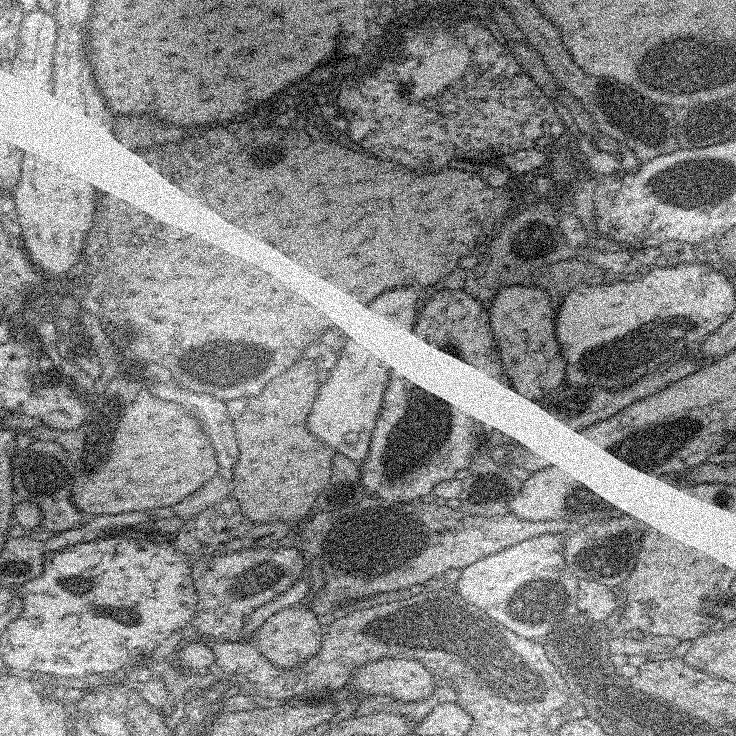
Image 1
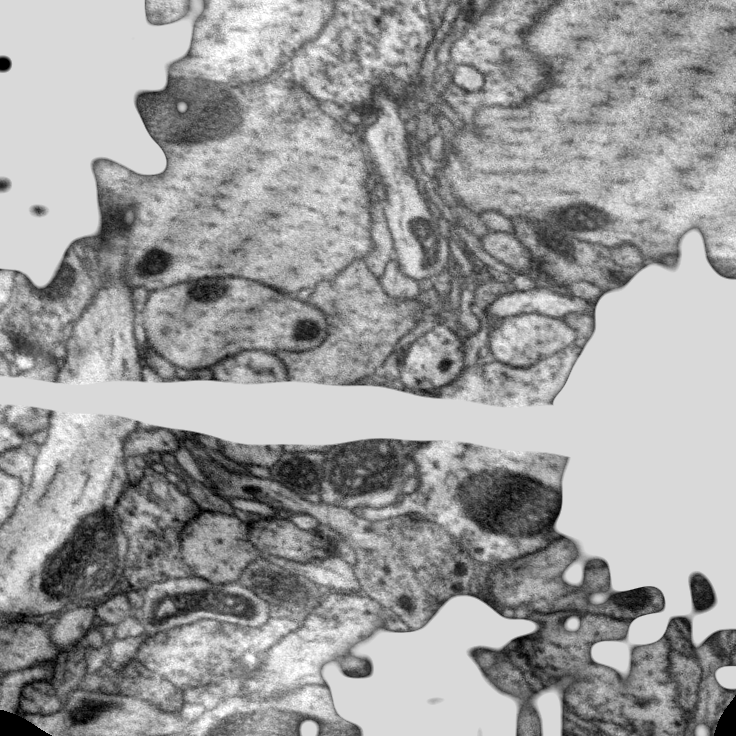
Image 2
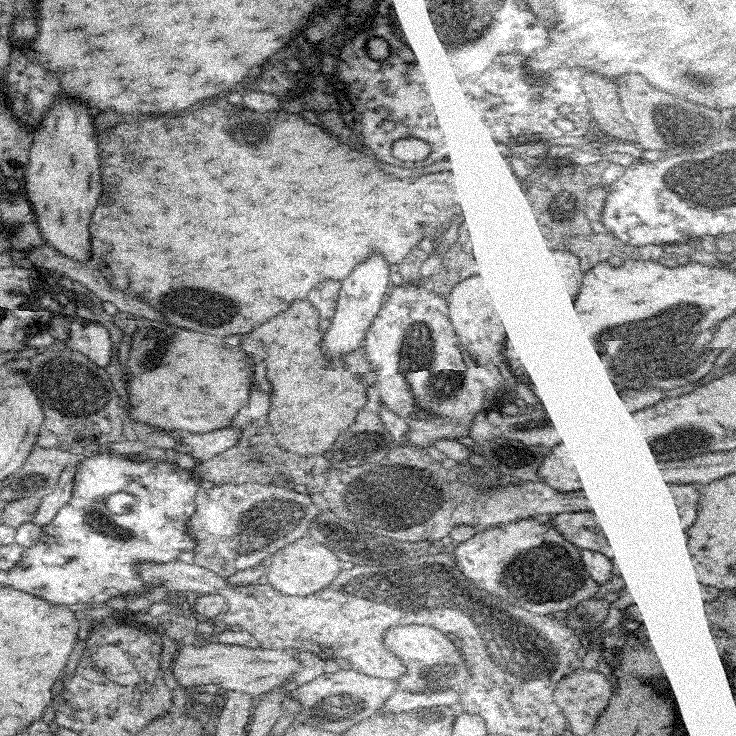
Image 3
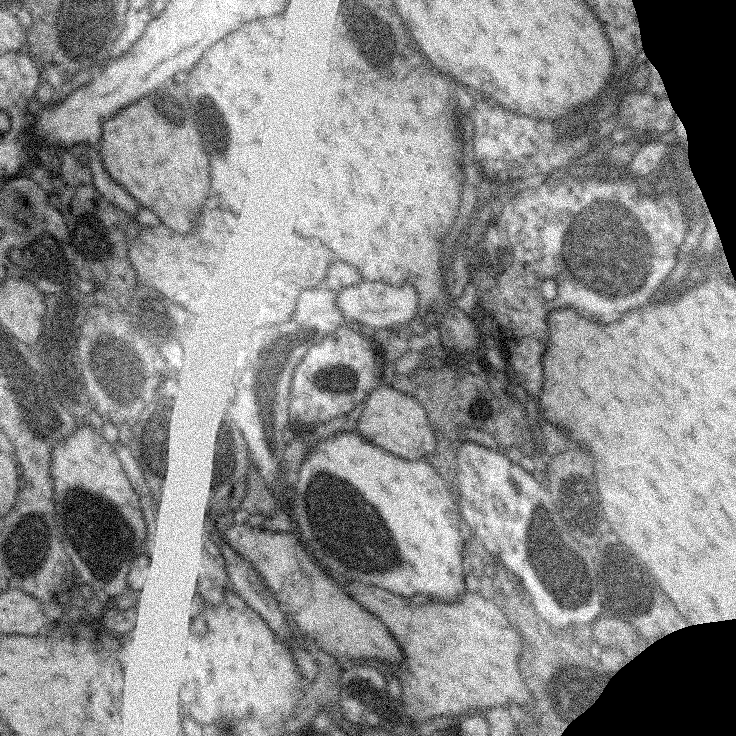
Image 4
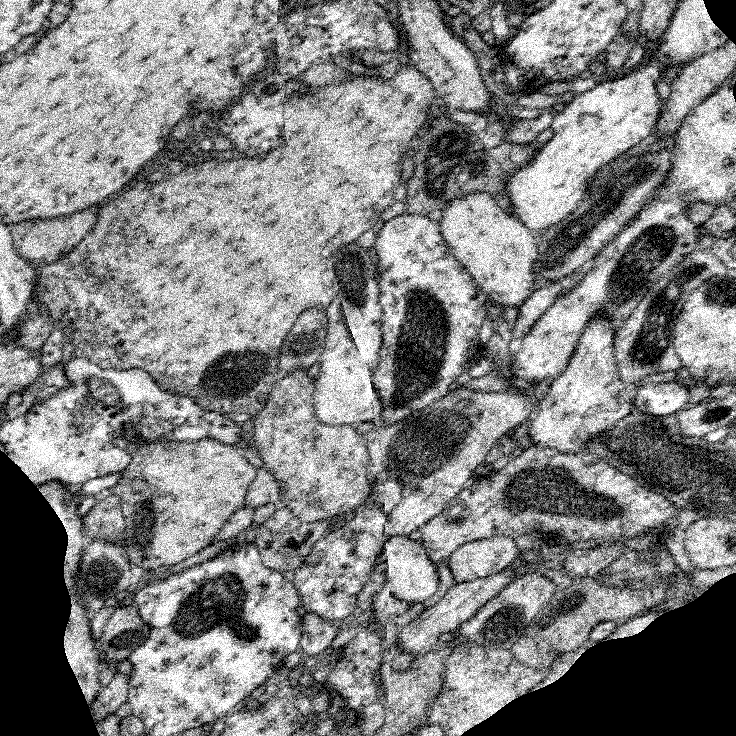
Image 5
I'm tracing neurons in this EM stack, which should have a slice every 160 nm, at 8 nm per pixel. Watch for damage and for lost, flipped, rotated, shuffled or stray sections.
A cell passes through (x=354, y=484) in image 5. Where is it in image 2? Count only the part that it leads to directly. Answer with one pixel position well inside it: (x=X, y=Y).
(x=365, y=323)

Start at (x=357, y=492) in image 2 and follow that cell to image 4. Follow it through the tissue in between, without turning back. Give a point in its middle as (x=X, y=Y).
(x=263, y=361)

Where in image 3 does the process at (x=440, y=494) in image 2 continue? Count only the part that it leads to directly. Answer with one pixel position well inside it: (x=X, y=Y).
(x=628, y=325)

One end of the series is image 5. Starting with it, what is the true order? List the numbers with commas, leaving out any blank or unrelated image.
5, 1, 3, 4, 2

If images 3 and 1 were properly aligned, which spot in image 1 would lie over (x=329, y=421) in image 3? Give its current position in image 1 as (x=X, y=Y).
(x=307, y=470)

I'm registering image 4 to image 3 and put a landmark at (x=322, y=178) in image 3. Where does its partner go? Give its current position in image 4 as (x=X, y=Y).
(x=430, y=220)

